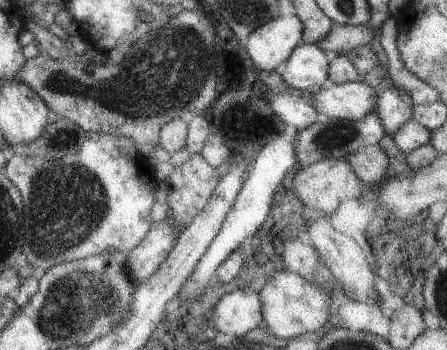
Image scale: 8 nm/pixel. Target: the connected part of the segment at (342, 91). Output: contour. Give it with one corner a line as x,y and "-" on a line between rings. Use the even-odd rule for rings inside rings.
365,82
333,84
328,89
313,90
312,106
320,118
363,119
376,110
377,88

